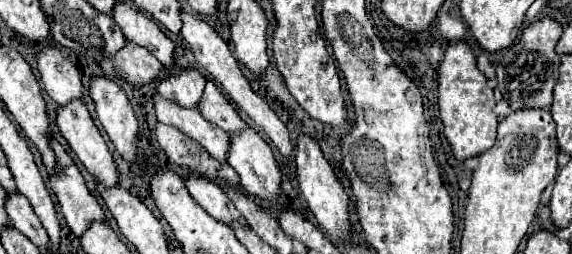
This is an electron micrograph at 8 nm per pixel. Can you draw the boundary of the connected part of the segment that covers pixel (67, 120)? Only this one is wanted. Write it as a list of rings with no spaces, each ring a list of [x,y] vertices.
[[[73,99],[73,101],[69,101],[65,107],[57,107],[55,113],[57,113],[55,121],[57,121],[59,133],[61,133],[63,139],[69,143],[69,147],[71,147],[71,151],[77,155],[77,159],[85,165],[85,169],[87,169],[95,179],[99,179],[103,185],[107,185],[107,187],[117,185],[117,181],[119,181],[117,167],[115,167],[115,163],[113,163],[113,157],[111,157],[111,153],[109,153],[109,149],[107,149],[107,143],[103,141],[99,129],[95,127],[95,123],[93,123],[93,119],[91,119],[85,103],[79,101],[79,99]]]

